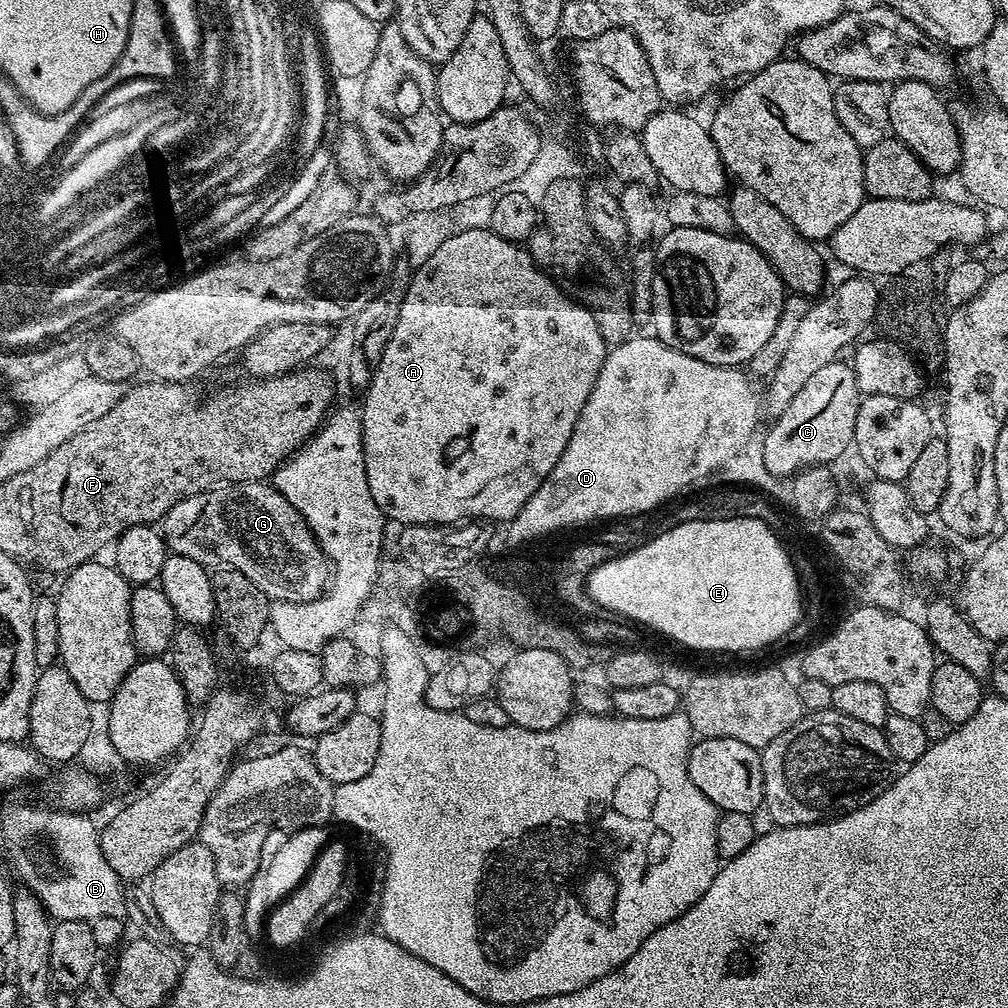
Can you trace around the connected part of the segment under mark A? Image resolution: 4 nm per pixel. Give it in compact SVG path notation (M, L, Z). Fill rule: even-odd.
M488 228L468 229L460 234L454 234L453 237L446 238L438 246L438 250L434 250L433 254L426 262L415 269L412 278L412 284L406 290L405 300L401 304L401 313L398 314L397 325L394 326L393 333L390 334L389 340L382 344L378 352L378 359L375 361L372 370L372 380L369 382L366 391L363 393L364 408L362 407L362 423L364 425L364 465L366 466L366 482L370 482L370 494L374 498L374 502L378 502L378 506L384 511L385 517L389 521L397 520L397 525L407 526L409 524L443 524L445 526L455 526L461 522L471 521L473 518L479 518L481 521L488 520L504 520L503 522L511 522L515 516L522 510L522 506L526 506L526 502L534 494L534 490L538 490L538 486L542 486L544 479L550 474L550 470L554 470L554 466L558 462L558 458L562 458L562 450L566 450L566 446L570 442L570 434L574 434L574 426L580 417L582 406L586 406L586 402L590 398L590 390L594 390L594 382L598 378L598 374L604 365L604 357L606 355L606 342L602 338L602 334L598 330L598 322L594 322L594 314L589 308L583 304L576 303L555 279L548 277L549 273L543 268L537 268L536 263L532 260L532 255L528 253L527 247L521 246L517 241L507 240L498 234L494 234Z

